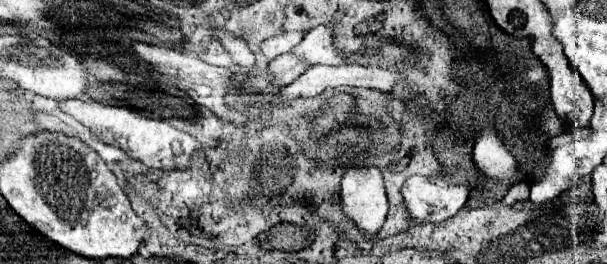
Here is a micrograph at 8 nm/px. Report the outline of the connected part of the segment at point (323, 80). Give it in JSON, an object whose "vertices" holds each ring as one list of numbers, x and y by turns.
{"vertices":[[338,65,338,67,310,67,306,69,298,79,294,79,290,85,286,85,276,97,280,103,288,101,288,99,306,99,306,97,316,97,320,93,324,93,326,89,336,89,336,87,368,87,368,89,378,89,384,93,390,93,392,87,402,81,402,75,398,71,392,69,380,69,380,67,364,67,364,65]]}

